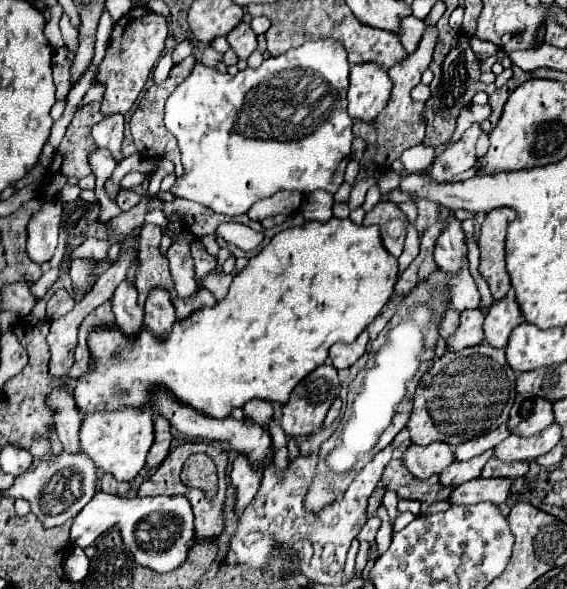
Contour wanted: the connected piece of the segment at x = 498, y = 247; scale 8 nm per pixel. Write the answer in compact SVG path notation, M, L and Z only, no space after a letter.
M495 208L487 214L481 224L481 234L477 238L481 250L479 274L487 280L493 300L501 300L509 294L511 282L505 270L505 234L509 222L515 218L515 210Z

